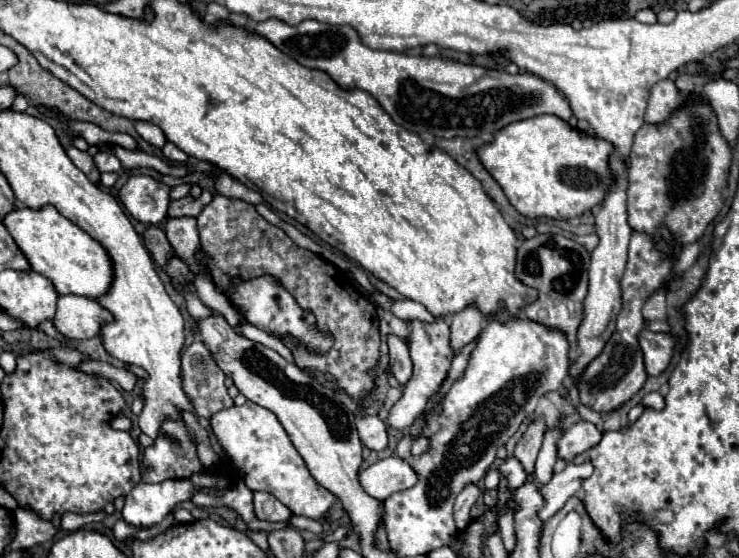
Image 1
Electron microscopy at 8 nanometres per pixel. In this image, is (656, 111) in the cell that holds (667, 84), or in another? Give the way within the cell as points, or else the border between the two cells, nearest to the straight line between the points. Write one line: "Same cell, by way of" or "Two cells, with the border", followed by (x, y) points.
Same cell, by way of (666, 99)

